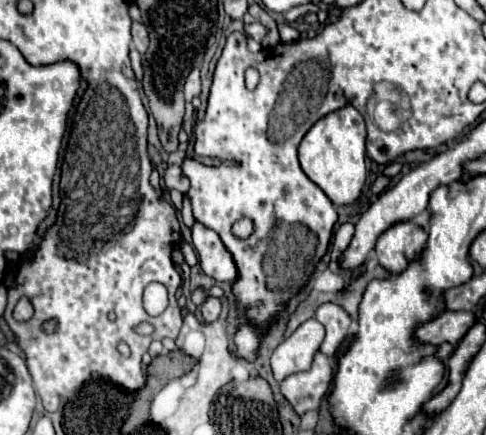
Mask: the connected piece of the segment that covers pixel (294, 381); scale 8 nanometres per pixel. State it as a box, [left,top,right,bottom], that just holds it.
[280,351,334,417]

